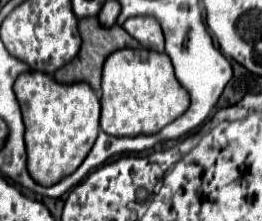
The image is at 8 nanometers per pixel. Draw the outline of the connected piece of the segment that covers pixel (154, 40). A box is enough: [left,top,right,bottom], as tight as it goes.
[123,17,163,51]

